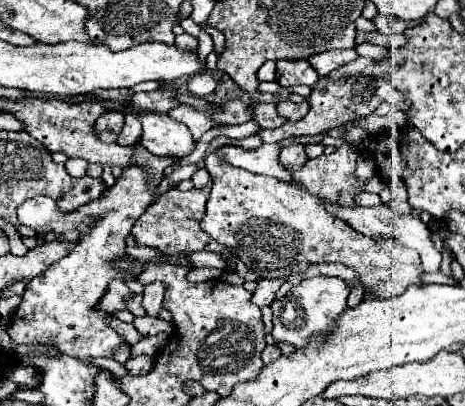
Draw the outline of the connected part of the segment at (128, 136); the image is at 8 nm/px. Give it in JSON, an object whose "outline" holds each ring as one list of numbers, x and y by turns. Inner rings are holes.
{"outline":[[128,113,128,115,126,115,124,129,122,129,122,133,118,135,116,143,118,143,118,145,134,145,134,143,140,139,140,131,142,131,142,127,140,127,136,115,134,115,134,113]]}

